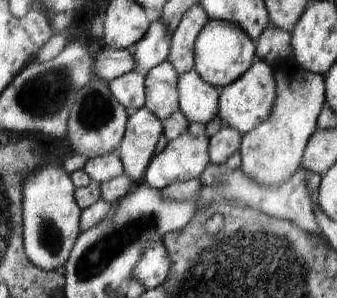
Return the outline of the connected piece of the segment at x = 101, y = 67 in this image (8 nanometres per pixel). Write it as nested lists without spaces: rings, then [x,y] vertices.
[[[104,46],[92,64],[92,75],[105,83],[135,70],[137,65],[126,50],[115,50]]]

